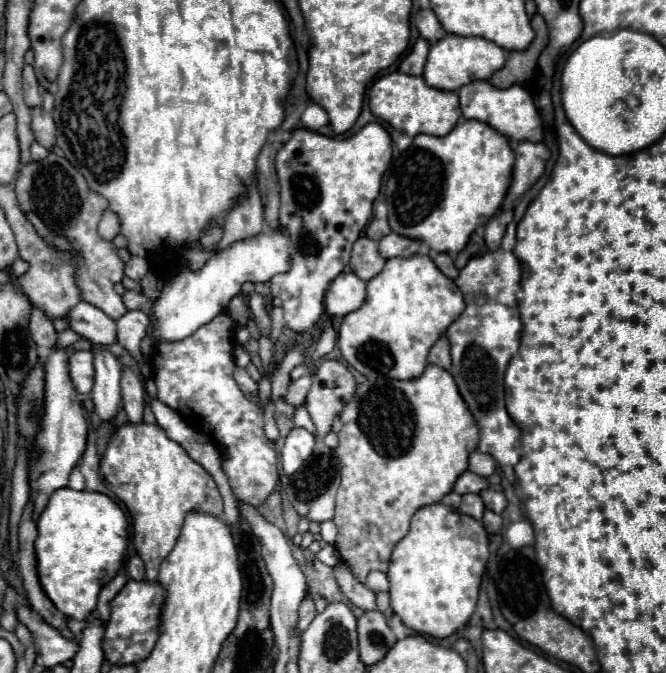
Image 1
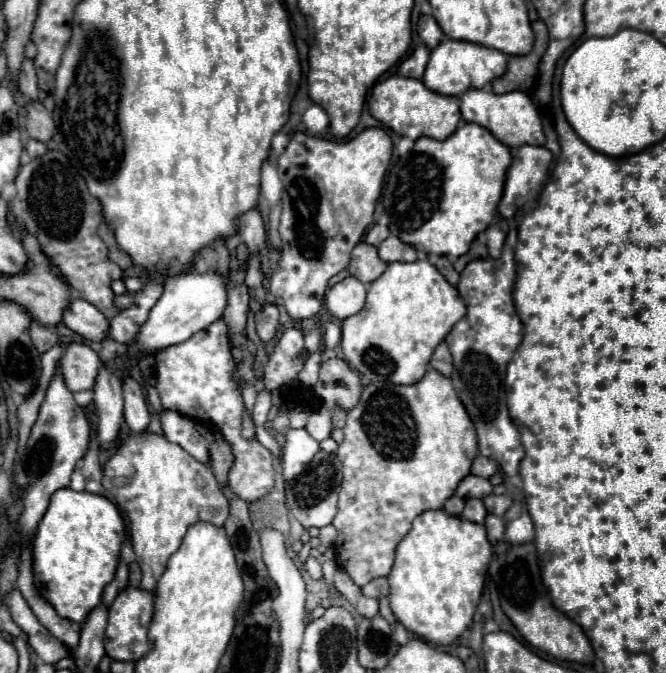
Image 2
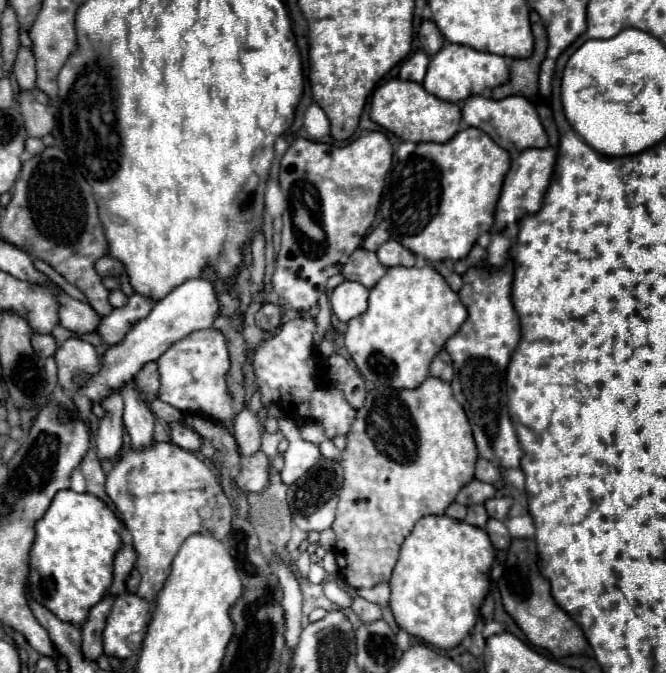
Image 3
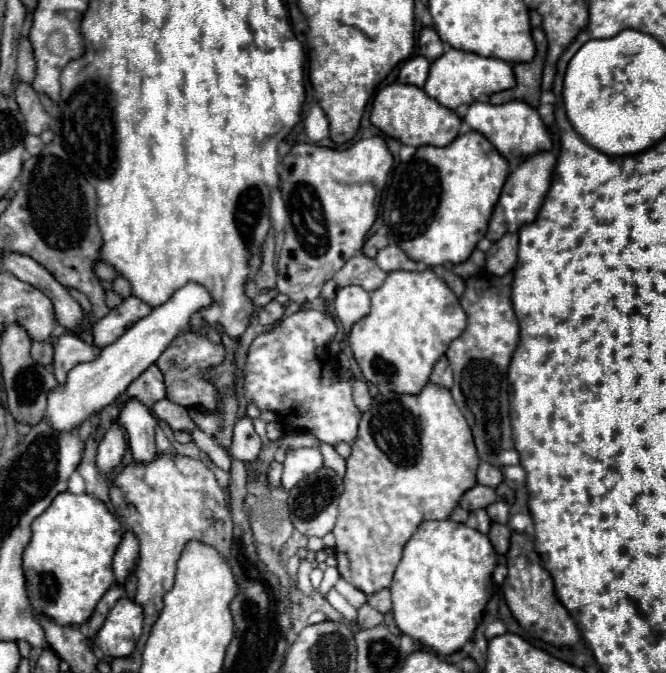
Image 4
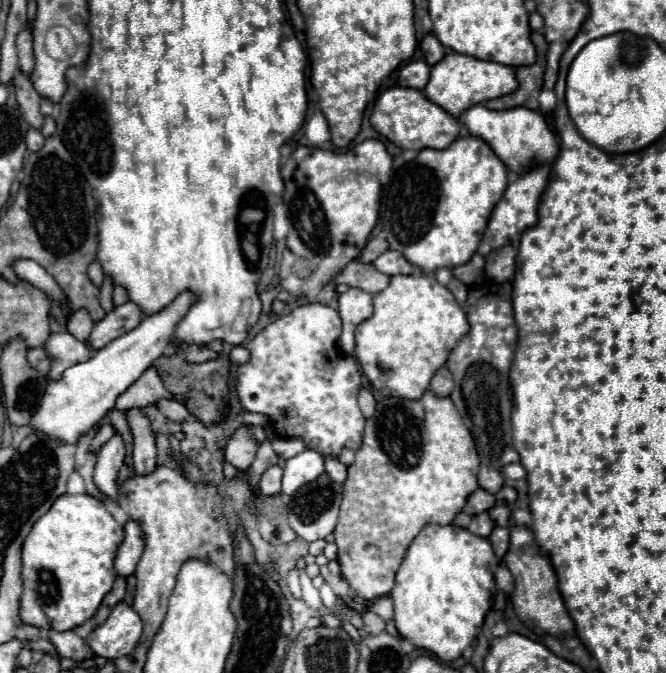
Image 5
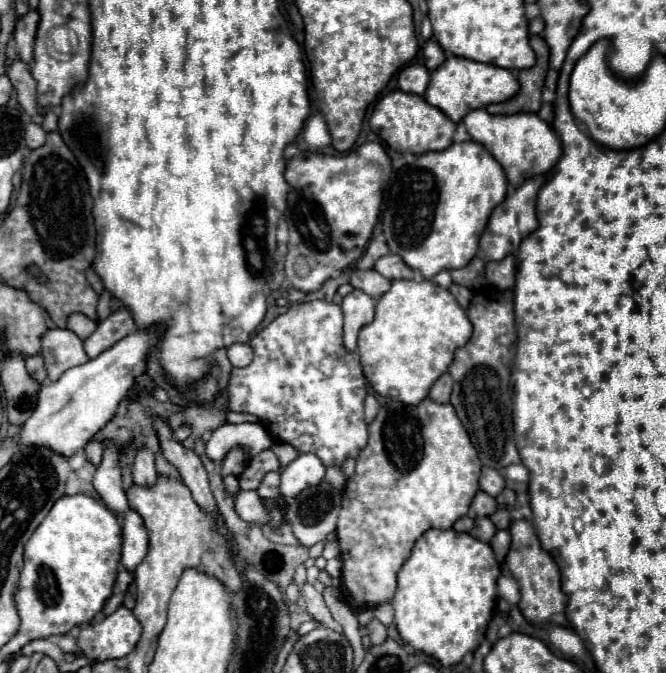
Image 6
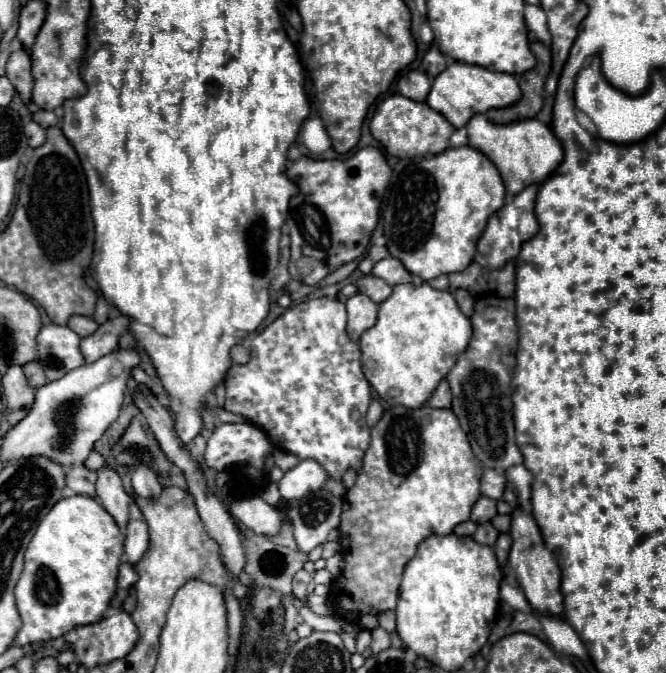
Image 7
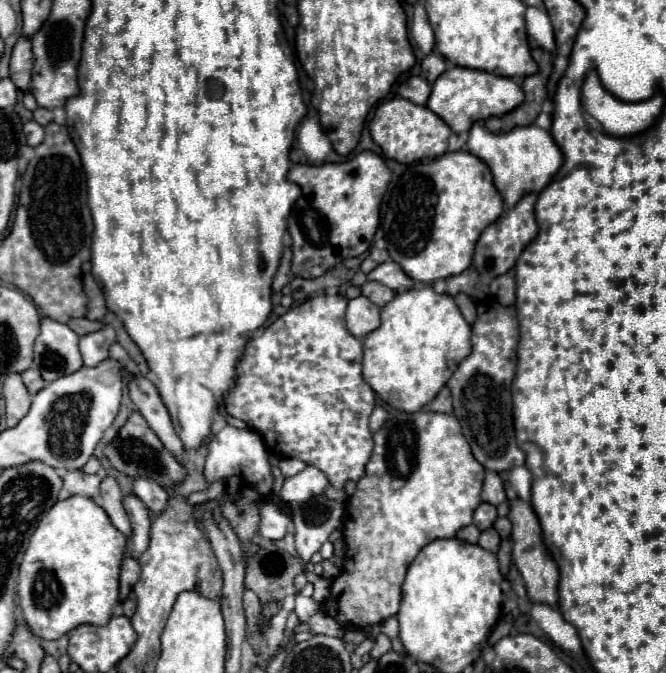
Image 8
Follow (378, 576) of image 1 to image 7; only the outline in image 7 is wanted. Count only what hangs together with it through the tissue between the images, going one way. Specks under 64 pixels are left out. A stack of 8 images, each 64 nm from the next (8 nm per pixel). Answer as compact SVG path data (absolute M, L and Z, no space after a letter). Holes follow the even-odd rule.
M392 610L380 612L380 614L378 614L378 622L380 622L380 626L382 626L386 632L394 632L394 630L396 630L396 618L394 618L394 612L392 612Z

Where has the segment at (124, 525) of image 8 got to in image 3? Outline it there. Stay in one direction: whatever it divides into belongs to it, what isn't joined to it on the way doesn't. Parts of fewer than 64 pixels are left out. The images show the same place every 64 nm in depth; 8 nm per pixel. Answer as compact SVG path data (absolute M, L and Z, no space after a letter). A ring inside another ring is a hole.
M112 390L108 398L100 400L102 408L106 410L106 416L100 418L98 424L98 436L96 436L96 446L98 446L98 458L116 458L120 448L122 448L122 396L120 390Z

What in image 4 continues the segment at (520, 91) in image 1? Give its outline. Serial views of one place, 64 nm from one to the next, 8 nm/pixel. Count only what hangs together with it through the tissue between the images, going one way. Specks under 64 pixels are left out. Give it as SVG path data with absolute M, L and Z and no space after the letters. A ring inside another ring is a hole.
M476 100L468 106L464 122L472 130L482 132L496 146L496 150L504 158L508 158L508 162L512 162L512 164L520 162L524 156L530 156L530 154L536 154L542 150L552 150L552 138L544 126L540 114L522 100L510 100L510 102L498 104L498 106Z

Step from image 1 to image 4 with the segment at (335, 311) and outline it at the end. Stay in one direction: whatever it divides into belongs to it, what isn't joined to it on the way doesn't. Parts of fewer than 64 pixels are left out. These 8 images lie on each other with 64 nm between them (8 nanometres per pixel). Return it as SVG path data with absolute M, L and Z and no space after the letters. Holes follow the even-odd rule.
M344 286L336 290L334 310L346 332L354 322L358 322L360 318L364 318L364 314L368 314L368 298L370 292L366 292L360 286Z

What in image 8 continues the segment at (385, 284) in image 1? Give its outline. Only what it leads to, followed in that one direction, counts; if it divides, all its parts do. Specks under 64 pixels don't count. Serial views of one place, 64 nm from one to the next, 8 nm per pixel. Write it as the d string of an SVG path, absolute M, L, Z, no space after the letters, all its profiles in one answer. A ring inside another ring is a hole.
M424 286L420 290L404 290L396 292L392 302L388 302L380 310L380 326L368 332L362 340L364 360L362 360L362 374L366 384L380 396L382 402L390 404L392 408L404 412L418 412L422 410L438 390L448 382L454 374L456 366L470 354L470 324L460 314L456 302L448 294L436 294L432 286Z

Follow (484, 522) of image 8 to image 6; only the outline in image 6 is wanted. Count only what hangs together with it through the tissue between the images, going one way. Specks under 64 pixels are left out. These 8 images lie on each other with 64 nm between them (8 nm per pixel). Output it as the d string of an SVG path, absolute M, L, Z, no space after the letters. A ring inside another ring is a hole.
M480 490L470 504L468 516L474 520L474 518L482 518L482 516L492 516L494 512L496 512L496 500L490 494Z

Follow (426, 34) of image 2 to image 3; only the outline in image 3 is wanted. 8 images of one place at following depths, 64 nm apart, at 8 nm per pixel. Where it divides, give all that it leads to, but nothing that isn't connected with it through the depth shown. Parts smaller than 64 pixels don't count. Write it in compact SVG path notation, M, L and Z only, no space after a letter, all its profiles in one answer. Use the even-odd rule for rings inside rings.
M424 20L424 22L420 24L418 38L420 38L422 50L424 50L428 56L436 54L436 52L444 46L444 38L442 38L438 26L436 26L432 20Z

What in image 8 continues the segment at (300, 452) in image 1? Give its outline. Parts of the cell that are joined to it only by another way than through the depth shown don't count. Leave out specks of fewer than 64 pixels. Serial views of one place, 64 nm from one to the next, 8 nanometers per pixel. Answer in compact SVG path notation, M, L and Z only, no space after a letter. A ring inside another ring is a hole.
M306 466L300 474L286 478L280 490L280 498L288 504L302 504L312 496L318 496L328 486L328 478L316 466Z

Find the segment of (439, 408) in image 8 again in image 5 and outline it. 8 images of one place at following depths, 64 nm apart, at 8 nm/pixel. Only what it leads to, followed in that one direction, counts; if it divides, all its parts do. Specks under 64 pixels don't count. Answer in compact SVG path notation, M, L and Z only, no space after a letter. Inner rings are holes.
M442 366L442 368L434 374L434 378L432 378L432 382L430 382L430 390L436 392L438 396L450 396L452 388L454 388L452 374L450 374L450 370L448 370L446 366Z

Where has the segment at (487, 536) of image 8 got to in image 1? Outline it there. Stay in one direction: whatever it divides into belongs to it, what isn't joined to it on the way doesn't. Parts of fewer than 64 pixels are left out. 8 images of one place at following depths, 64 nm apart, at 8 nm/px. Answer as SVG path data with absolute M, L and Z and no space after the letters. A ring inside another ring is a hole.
M464 494L462 496L462 502L460 502L460 512L462 514L468 514L476 520L482 518L482 512L484 512L484 504L482 504L482 498L478 494Z

